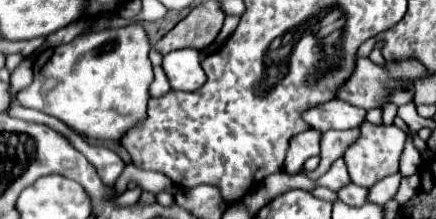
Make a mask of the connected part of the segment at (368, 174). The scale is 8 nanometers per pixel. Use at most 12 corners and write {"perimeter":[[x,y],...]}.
{"perimeter":[[363,122],[345,150],[351,180],[371,188],[399,170],[407,134]]}

